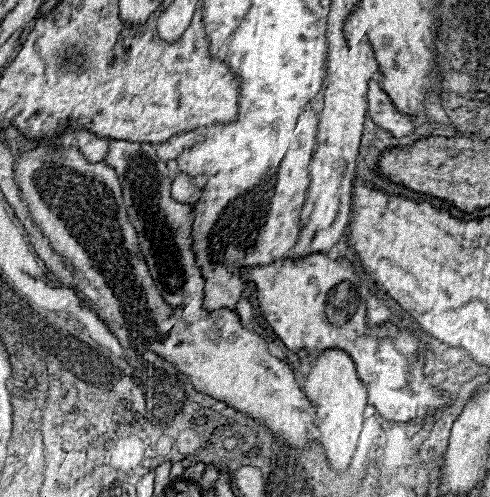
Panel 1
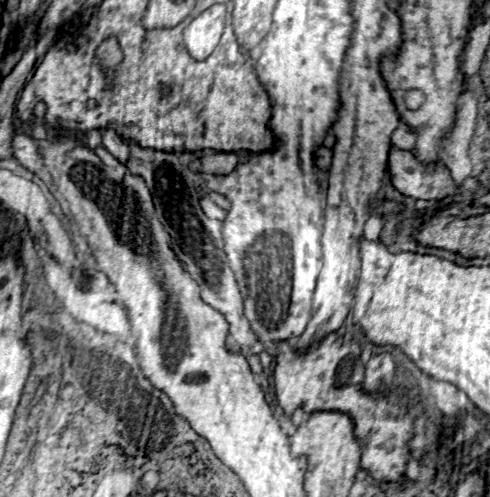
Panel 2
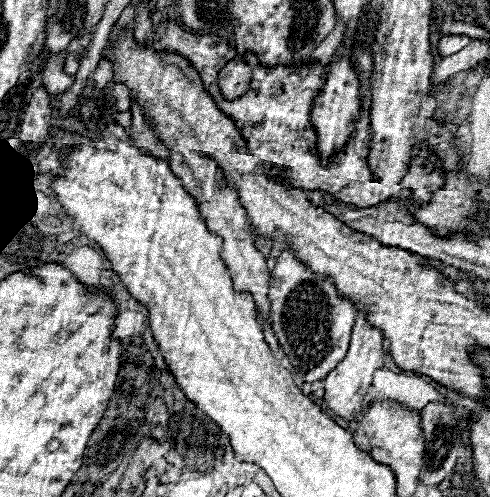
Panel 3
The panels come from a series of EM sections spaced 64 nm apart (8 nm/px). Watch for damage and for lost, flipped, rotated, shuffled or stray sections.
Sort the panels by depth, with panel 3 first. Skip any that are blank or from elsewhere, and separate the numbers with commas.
3, 2, 1

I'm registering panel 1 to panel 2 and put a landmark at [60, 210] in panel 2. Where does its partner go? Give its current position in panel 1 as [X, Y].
[17, 214]

